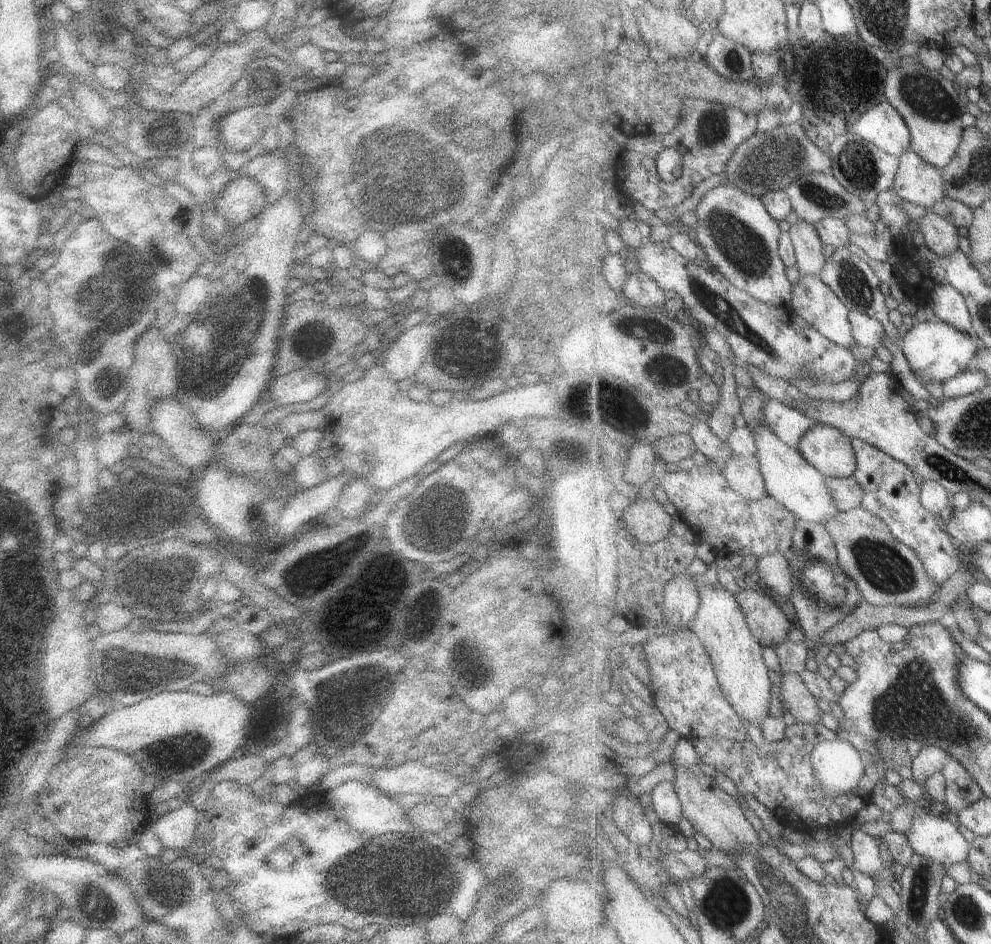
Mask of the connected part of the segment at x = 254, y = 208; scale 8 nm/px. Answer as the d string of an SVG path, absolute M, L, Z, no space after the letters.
M240 175L215 196L214 205L227 224L243 226L248 220L256 219L266 203L264 186L250 175Z

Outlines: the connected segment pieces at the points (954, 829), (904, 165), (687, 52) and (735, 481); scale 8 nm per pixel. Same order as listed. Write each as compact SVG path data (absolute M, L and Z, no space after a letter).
M918 813L912 823L911 830L907 832L907 837L911 839L913 849L922 856L927 856L934 862L949 866L954 863L966 861L970 856L973 845L964 838L960 825L948 818L942 818L927 813Z
M914 150L904 153L900 160L901 167L892 191L902 199L931 209L947 197L942 168L929 163Z
M648 1L638 10L638 22L644 38L652 46L665 48L670 57L696 56L696 46L704 33L703 26L695 26L683 11L661 8L657 2Z
M735 455L722 469L731 487L743 497L760 500L770 496L767 480L761 469L760 461L756 457L746 458Z

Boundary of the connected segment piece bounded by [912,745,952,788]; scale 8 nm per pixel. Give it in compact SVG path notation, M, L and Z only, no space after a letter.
M936 745L927 746L912 763L913 779L924 788L937 772L948 766L951 758L946 749Z

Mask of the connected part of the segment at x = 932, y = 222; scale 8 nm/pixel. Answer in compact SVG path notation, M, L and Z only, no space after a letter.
M930 211L920 220L920 231L926 238L926 245L941 257L950 257L960 251L960 230L955 223Z

